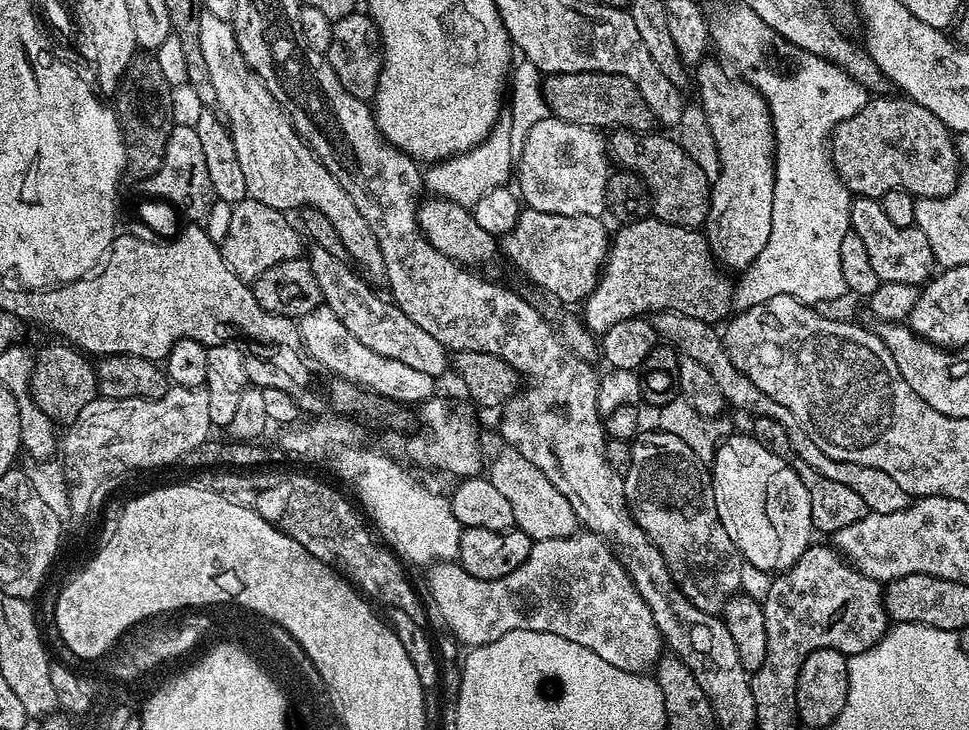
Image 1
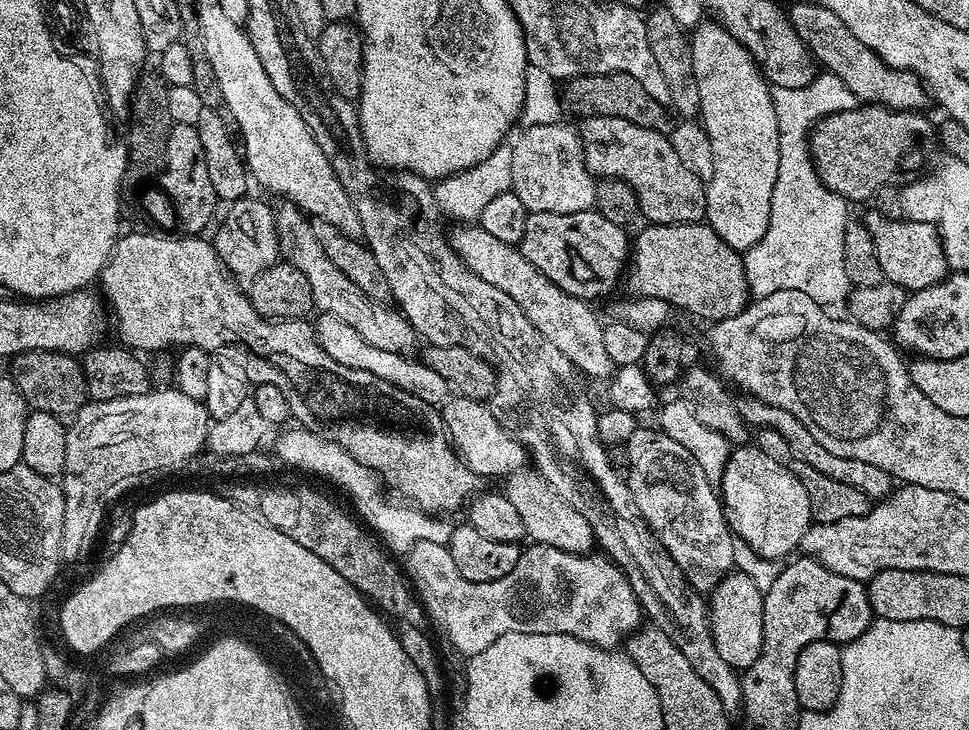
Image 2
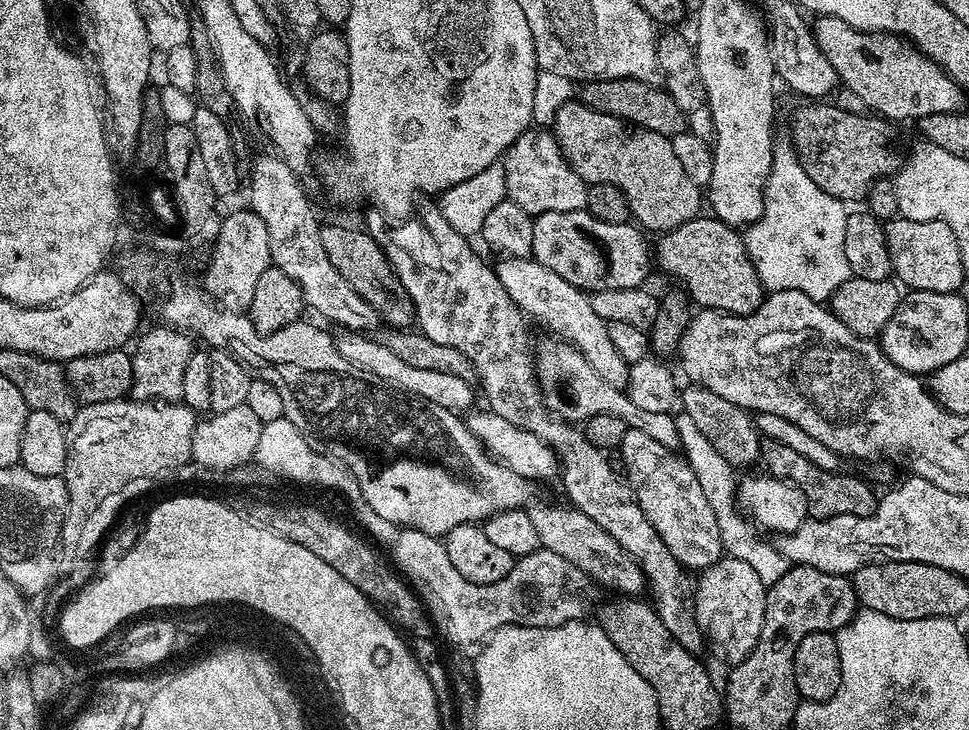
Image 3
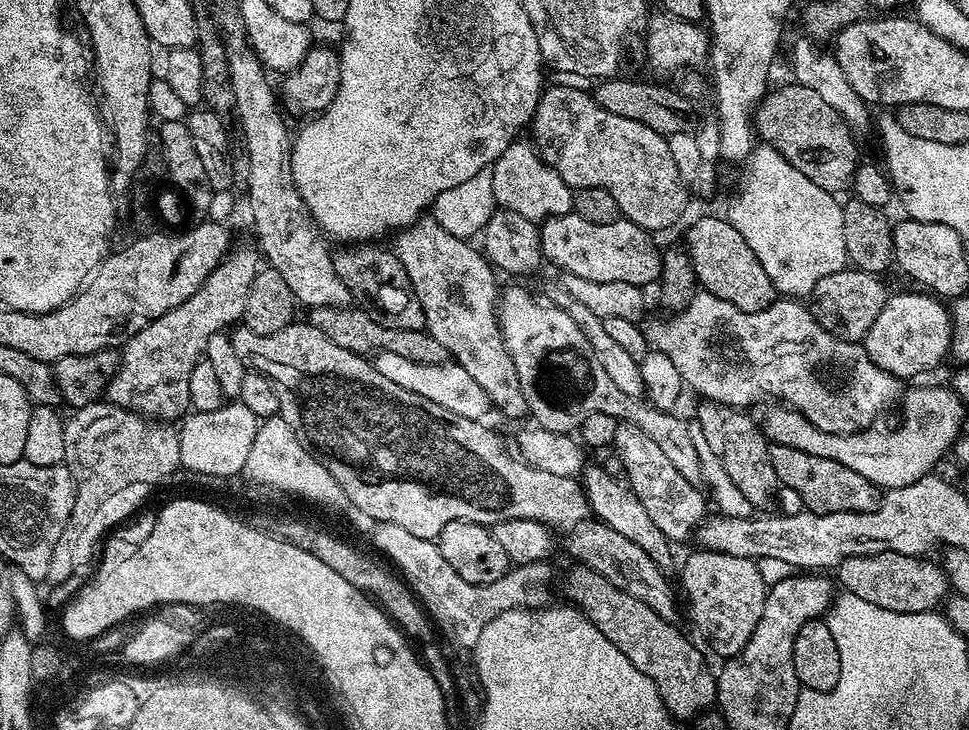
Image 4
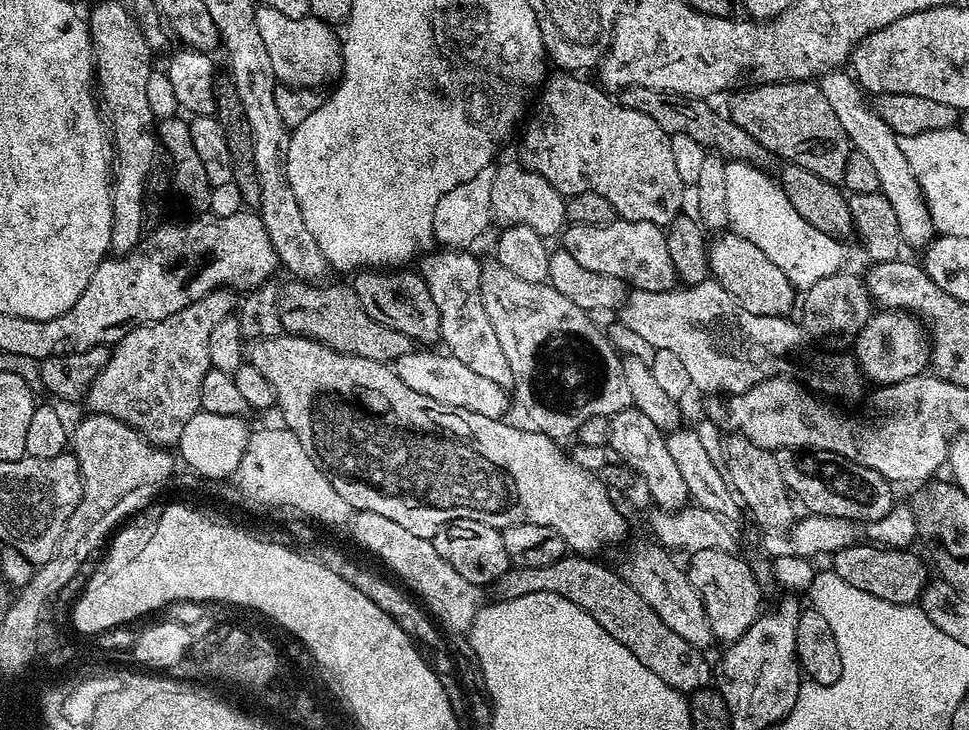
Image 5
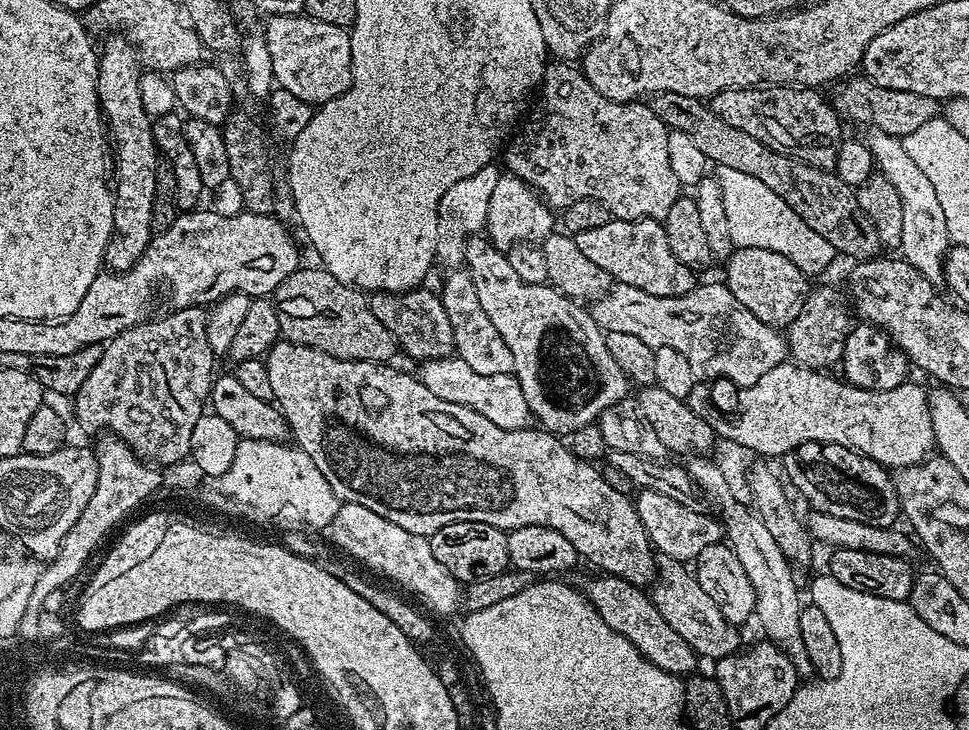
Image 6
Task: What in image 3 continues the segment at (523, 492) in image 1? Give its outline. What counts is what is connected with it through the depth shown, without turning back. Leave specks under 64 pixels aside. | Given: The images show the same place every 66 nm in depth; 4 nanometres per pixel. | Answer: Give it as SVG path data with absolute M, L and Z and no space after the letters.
M533 503L527 509L530 514L530 522L534 522L534 527L538 533L538 542L546 550L554 550L554 554L566 558L566 562L571 562L573 566L578 566L588 575L591 581L605 584L608 588L613 588L616 592L622 592L628 598L636 598L643 593L646 588L644 571L640 569L640 563L633 556L626 554L594 518L586 518L577 508L560 504L536 504Z

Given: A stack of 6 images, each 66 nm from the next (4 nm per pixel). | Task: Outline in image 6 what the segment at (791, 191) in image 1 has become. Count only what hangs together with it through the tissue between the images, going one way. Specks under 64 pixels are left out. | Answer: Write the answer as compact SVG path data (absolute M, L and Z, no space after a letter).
M719 166L714 177L722 188L723 205L726 206L727 224L736 248L761 248L774 250L774 254L782 254L798 266L805 274L820 272L838 253L832 249L830 242L822 238L822 234L814 234L790 206L770 186L758 182L758 178L750 178L750 174L742 174L742 170L730 170L730 166Z

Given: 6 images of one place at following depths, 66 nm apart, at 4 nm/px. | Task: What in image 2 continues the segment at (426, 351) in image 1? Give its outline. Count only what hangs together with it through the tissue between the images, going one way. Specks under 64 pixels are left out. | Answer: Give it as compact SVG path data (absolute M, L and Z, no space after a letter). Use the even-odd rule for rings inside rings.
M281 203L281 208L275 209L276 233L280 239L280 251L283 259L293 264L302 274L306 274L306 282L310 282L313 305L323 314L334 314L334 318L342 318L346 326L354 326L370 346L378 346L378 350L390 350L391 352L411 353L412 347L418 343L412 323L404 317L403 312L387 303L370 298L330 258L326 258L322 251L322 245L318 238L314 238L312 220L301 212L295 204ZM389 306L389 308L387 308Z

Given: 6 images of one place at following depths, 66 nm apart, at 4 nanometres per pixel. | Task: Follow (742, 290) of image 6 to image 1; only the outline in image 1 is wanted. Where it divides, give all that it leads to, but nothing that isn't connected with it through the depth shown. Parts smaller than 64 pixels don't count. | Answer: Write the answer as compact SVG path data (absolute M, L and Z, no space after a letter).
M655 218L636 220L617 229L610 240L608 258L604 262L600 281L582 304L582 309L584 308L582 323L593 334L603 334L606 330L610 330L610 326L614 326L614 322L666 311L681 312L690 318L698 318L702 322L716 326L719 325L720 319L723 321L733 311L733 281L728 281L729 273L722 270L716 257L713 256L708 237L703 231L674 226Z

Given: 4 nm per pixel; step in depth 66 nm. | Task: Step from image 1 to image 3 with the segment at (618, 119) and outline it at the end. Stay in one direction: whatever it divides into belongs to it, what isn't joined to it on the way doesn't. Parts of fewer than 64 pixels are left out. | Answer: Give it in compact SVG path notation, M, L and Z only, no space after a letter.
M610 78L605 80L590 80L579 89L578 99L581 104L590 106L602 114L610 114L614 118L626 121L627 124L637 124L640 128L650 130L654 134L674 137L687 129L687 118L678 108L674 99L663 87L656 84L638 82L634 78Z

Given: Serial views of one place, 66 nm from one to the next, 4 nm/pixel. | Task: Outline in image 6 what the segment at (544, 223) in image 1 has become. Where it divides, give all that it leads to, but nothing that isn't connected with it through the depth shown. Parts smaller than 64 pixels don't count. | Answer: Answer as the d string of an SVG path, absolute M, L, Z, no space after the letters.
M610 218L606 226L582 230L575 233L574 239L578 242L578 250L582 250L590 262L602 266L602 270L606 270L606 274L610 274L617 284L638 286L638 290L646 290L646 294L658 294L662 298L681 296L698 287L697 273L674 258L674 250L670 250L666 230L659 220Z

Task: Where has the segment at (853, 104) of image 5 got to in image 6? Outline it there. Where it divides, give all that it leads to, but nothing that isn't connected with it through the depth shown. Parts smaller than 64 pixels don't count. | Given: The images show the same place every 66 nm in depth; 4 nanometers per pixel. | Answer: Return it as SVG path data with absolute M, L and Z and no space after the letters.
M868 128L866 143L870 154L876 159L876 168L884 173L890 182L894 182L894 190L898 190L898 198L902 198L902 242L899 251L914 270L918 270L931 284L944 284L944 257L948 254L950 241L946 230L946 214L942 214L942 206L938 202L930 178L920 169L914 158L906 154L903 139L884 133L880 129Z

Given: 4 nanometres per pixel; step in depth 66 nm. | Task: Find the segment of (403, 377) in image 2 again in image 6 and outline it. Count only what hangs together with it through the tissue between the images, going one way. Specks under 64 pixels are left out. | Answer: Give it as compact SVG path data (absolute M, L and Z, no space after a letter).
M455 355L423 361L419 368L418 375L422 386L426 386L426 390L431 390L438 398L446 398L446 402L454 402L458 406L478 410L478 414L490 418L494 426L502 426L506 430L518 430L529 427L533 419L530 406L526 402L526 394L522 394L522 386L512 372L478 374Z

